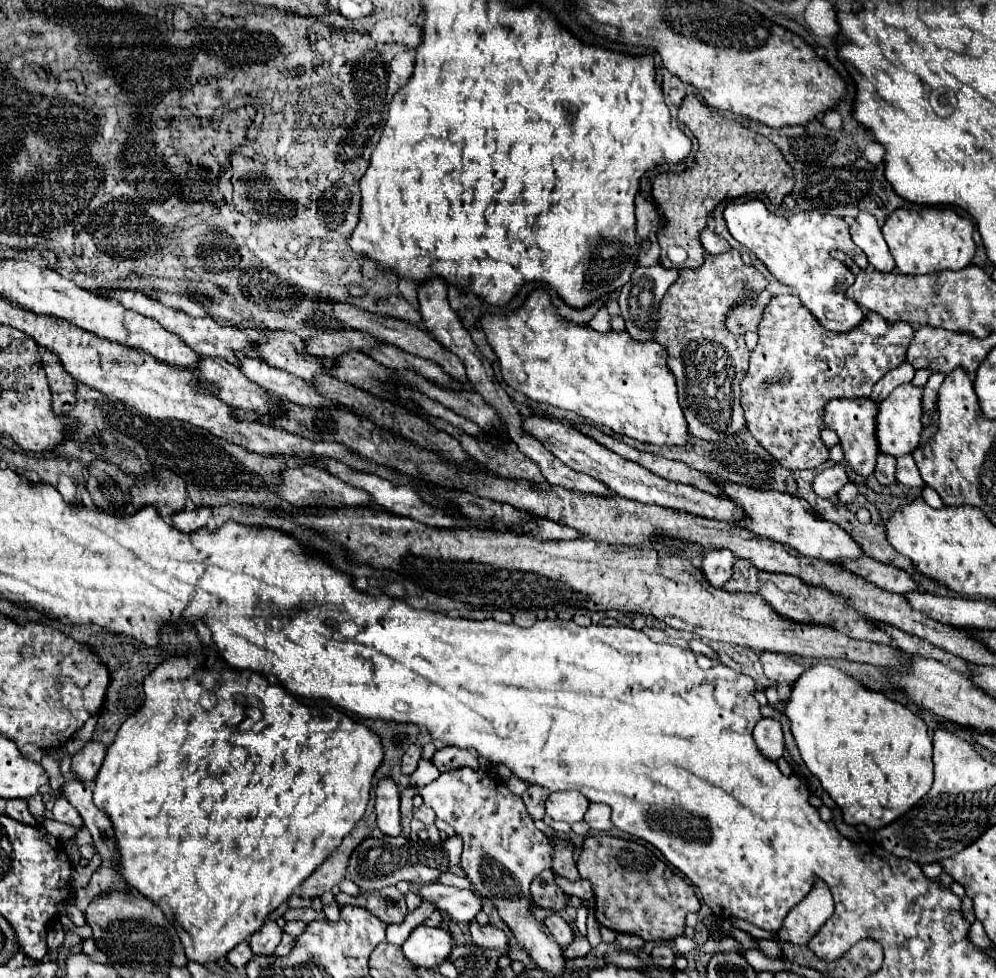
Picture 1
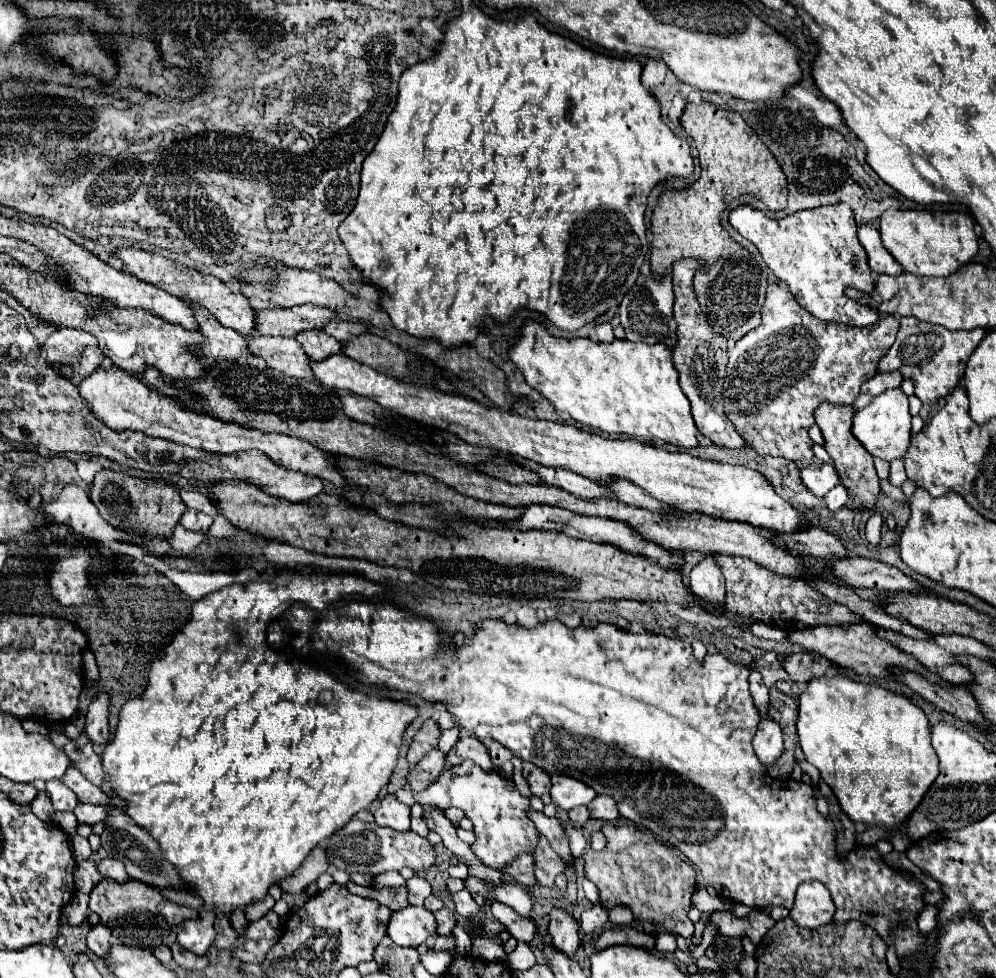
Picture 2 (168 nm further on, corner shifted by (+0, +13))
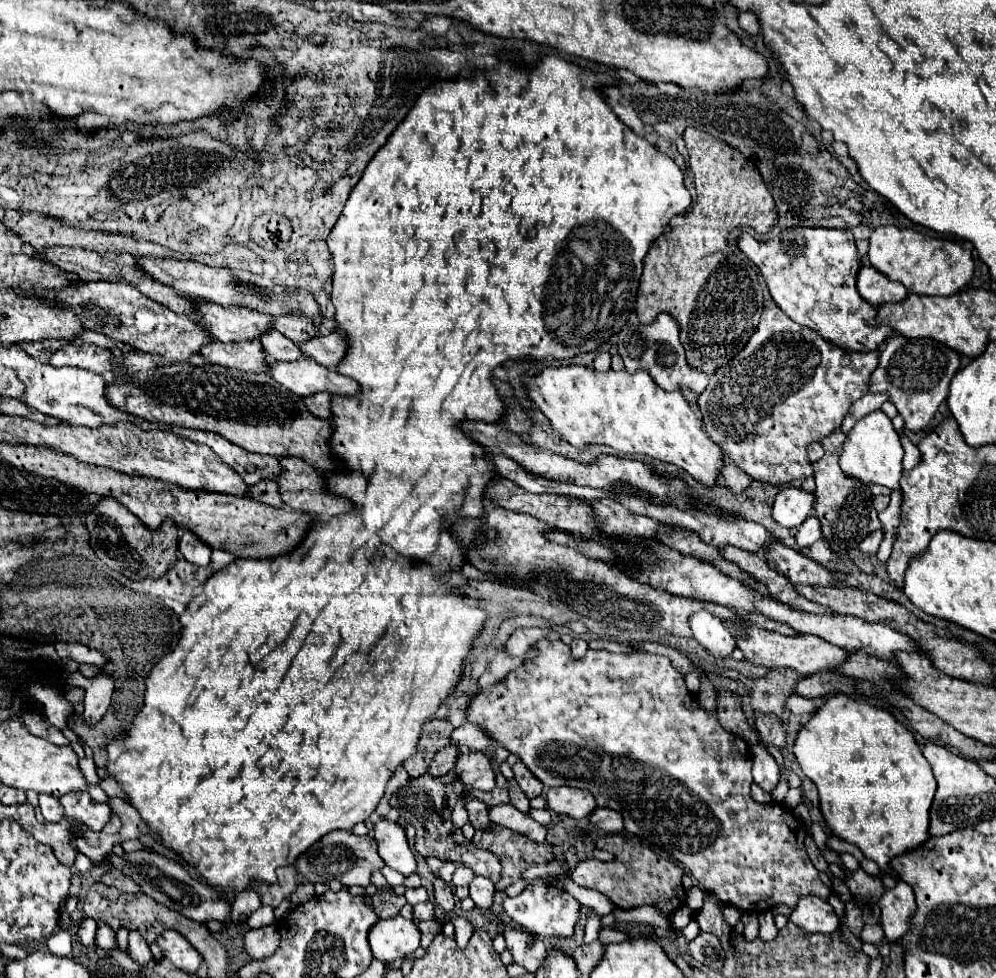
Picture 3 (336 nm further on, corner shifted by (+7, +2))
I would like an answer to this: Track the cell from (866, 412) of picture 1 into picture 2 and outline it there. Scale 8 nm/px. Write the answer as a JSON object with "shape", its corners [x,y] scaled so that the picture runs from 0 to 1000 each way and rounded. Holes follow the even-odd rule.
{"shape":[[[824,413],[818,419],[818,431],[826,442],[828,460],[834,464],[836,476],[840,479],[844,493],[852,499],[852,503],[856,503],[862,517],[877,519],[879,509],[885,501],[883,489],[881,489],[879,476],[877,476],[877,466],[872,466],[872,462],[868,462],[868,456],[864,456],[864,452],[854,442],[856,425],[858,425],[858,417],[854,413]]]}

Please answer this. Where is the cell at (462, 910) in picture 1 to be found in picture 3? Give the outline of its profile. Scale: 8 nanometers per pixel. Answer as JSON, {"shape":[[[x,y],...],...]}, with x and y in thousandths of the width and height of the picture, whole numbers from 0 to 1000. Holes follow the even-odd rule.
{"shape":[[[534,899],[532,909],[526,909],[518,917],[506,919],[506,934],[526,952],[532,952],[542,958],[574,958],[576,948],[582,942],[582,921],[576,919],[572,913],[562,911],[558,905],[550,905],[544,899]]]}

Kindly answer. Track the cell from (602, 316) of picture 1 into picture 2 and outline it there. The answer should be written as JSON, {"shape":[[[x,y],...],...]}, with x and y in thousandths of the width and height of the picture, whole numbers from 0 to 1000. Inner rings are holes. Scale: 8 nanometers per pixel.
{"shape":[[[611,329],[599,331],[597,342],[599,342],[599,348],[601,348],[601,350],[613,350],[613,348],[617,346],[617,344],[615,344],[615,333],[613,333]]]}

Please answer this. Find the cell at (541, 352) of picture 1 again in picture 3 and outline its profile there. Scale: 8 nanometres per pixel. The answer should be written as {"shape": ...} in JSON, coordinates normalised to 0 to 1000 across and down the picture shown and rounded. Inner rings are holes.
{"shape":[[[572,373],[572,375],[550,375],[538,385],[526,385],[532,408],[544,418],[544,422],[552,428],[554,437],[578,459],[586,459],[588,455],[610,455],[629,465],[649,465],[655,469],[663,469],[667,473],[677,473],[695,486],[699,492],[709,498],[717,498],[727,475],[727,465],[723,457],[709,445],[705,428],[691,414],[685,402],[665,400],[657,388],[649,379],[631,381],[631,379],[596,379],[594,375]]]}

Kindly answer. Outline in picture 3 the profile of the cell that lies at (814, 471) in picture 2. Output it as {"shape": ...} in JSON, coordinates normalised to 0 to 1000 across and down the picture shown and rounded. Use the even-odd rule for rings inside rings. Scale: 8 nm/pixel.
{"shape":[[[785,498],[777,510],[775,531],[789,541],[799,541],[811,529],[815,516],[817,516],[815,504],[809,504],[801,498]]]}

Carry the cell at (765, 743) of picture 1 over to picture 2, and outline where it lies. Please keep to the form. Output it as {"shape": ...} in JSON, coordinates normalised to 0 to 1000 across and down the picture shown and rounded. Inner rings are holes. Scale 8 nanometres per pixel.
{"shape":[[[772,732],[762,738],[760,751],[756,755],[756,767],[768,783],[776,781],[784,773],[784,769],[786,769],[786,751],[784,751],[782,738],[778,738]]]}

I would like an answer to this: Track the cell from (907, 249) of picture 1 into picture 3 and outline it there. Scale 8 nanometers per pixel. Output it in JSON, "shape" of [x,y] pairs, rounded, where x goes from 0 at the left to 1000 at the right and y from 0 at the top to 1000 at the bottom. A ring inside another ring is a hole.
{"shape":[[[902,232],[878,234],[873,240],[871,267],[880,277],[884,277],[896,287],[906,289],[912,296],[912,300],[920,302],[946,302],[946,304],[960,302],[960,298],[966,298],[978,281],[976,259],[968,255],[962,246],[926,240],[920,238],[918,234],[902,234]]]}

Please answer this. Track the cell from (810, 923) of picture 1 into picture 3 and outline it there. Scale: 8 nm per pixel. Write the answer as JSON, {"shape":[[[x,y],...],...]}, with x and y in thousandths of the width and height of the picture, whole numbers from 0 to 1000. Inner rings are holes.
{"shape":[[[817,915],[803,917],[793,942],[811,954],[835,954],[841,950],[841,938],[835,925]]]}

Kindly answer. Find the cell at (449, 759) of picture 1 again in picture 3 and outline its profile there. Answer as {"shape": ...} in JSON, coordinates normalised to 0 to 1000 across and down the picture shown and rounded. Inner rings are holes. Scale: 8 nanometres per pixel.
{"shape":[[[464,768],[460,774],[458,790],[470,805],[482,809],[494,809],[498,805],[498,792],[494,788],[492,774],[484,768]]]}

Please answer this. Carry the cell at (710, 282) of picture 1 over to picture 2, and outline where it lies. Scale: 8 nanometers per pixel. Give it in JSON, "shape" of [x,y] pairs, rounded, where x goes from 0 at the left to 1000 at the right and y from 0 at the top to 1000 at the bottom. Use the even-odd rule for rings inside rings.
{"shape":[[[692,264],[682,266],[676,270],[676,299],[678,299],[678,311],[676,311],[676,323],[680,329],[680,352],[676,356],[676,372],[682,380],[682,395],[688,401],[688,405],[694,411],[696,429],[706,446],[716,450],[722,456],[732,458],[746,458],[746,448],[740,444],[736,434],[732,434],[728,425],[728,409],[726,409],[726,391],[728,391],[728,374],[732,366],[730,348],[720,342],[708,327],[708,321],[704,321],[704,315],[700,311],[700,301],[696,299],[696,282],[704,274],[704,266]]]}

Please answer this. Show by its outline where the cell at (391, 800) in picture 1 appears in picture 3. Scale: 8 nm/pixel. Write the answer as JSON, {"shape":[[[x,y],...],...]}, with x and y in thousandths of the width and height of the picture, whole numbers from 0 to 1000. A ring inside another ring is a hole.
{"shape":[[[388,837],[376,842],[376,858],[380,862],[380,872],[384,880],[406,897],[418,891],[418,878],[410,866],[408,850],[404,844]]]}

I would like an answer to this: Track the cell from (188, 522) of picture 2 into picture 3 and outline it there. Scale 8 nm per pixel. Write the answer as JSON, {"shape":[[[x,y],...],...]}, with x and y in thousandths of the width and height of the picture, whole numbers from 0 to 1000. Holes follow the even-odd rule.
{"shape":[[[183,543],[179,561],[181,561],[181,567],[183,567],[187,574],[191,574],[191,576],[195,576],[195,578],[199,578],[199,580],[211,578],[213,561],[207,559],[207,555],[199,553],[199,549],[195,549],[191,543]]]}

